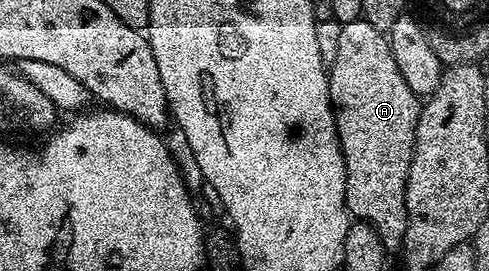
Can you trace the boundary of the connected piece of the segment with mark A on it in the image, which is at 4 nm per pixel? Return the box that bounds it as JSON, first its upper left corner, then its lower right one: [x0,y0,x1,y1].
[329,17,420,252]

